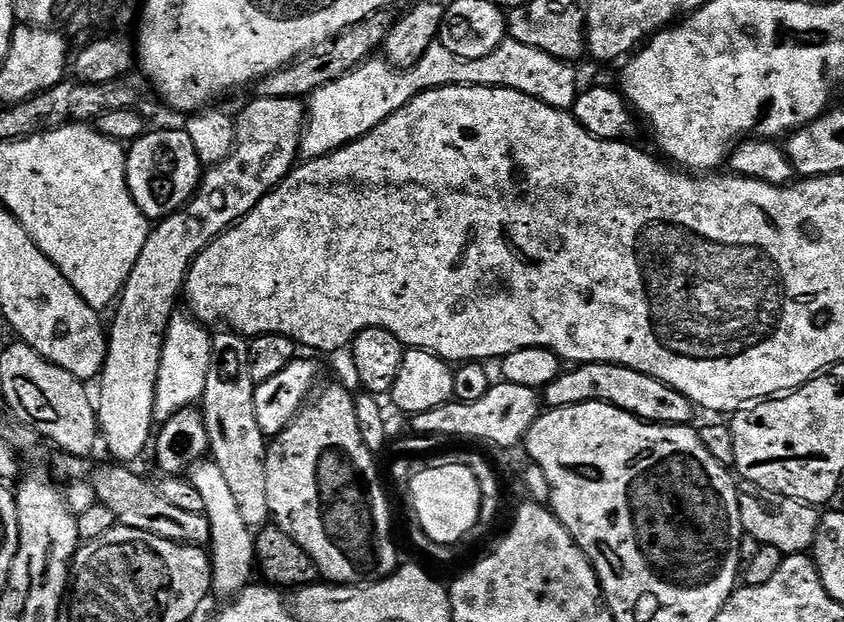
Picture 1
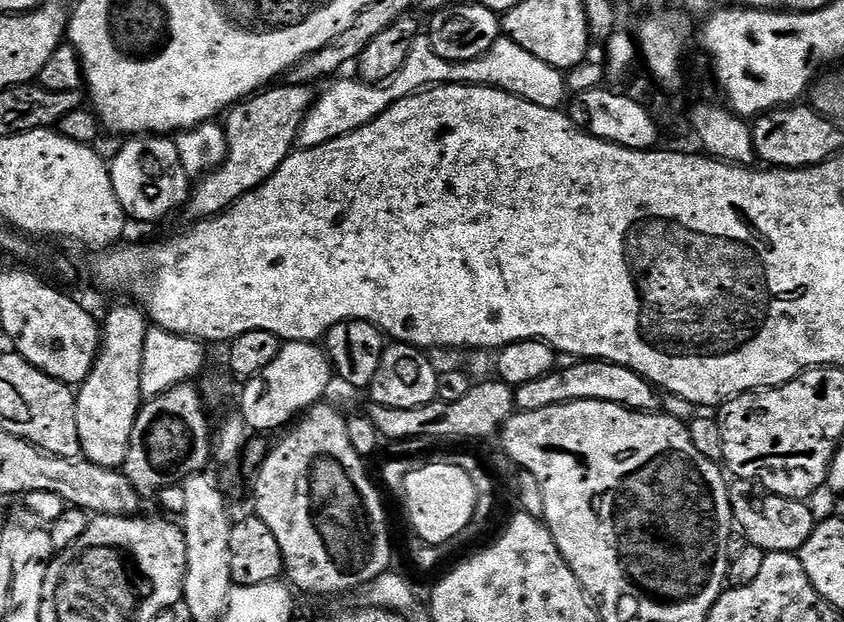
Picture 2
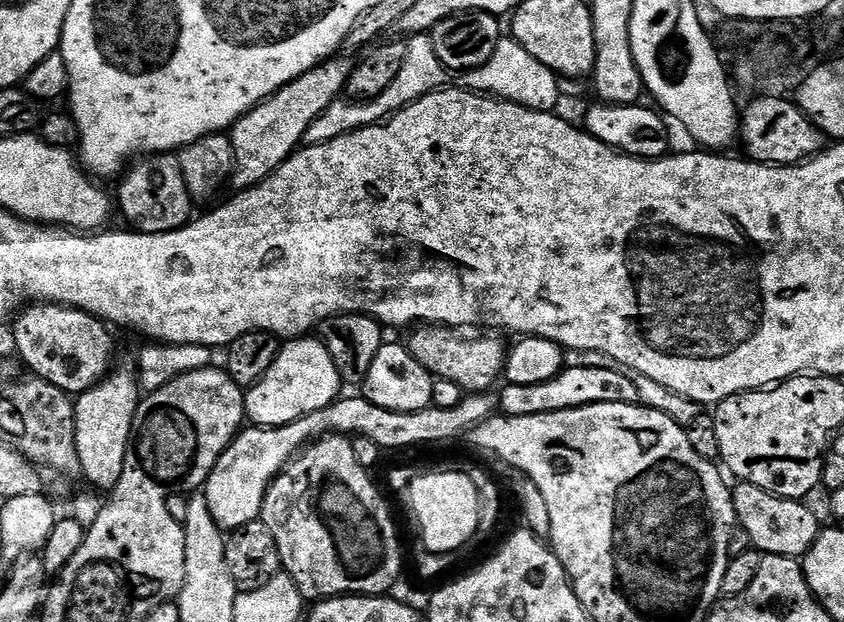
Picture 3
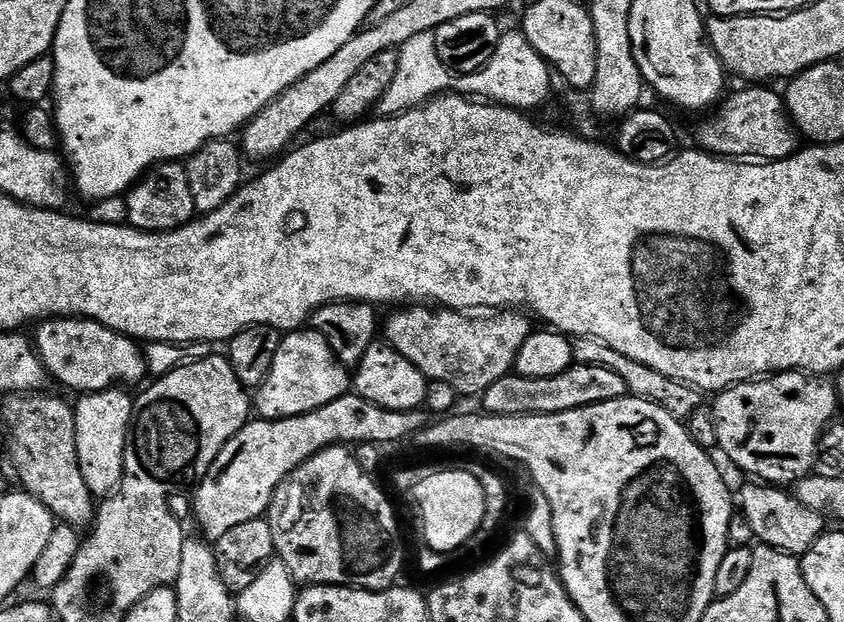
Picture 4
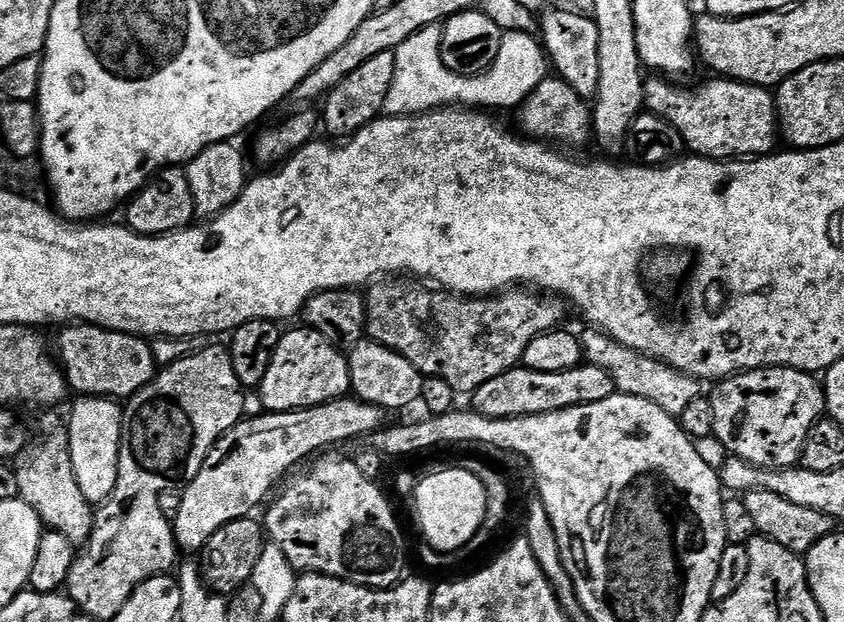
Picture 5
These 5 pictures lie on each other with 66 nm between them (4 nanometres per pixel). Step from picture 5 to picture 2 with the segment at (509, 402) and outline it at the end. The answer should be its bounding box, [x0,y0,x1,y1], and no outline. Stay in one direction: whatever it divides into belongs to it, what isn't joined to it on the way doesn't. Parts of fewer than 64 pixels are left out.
[515,360,662,413]

